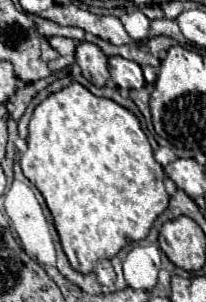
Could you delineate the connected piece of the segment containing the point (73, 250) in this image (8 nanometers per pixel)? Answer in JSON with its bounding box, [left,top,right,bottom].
[20,82,170,274]

